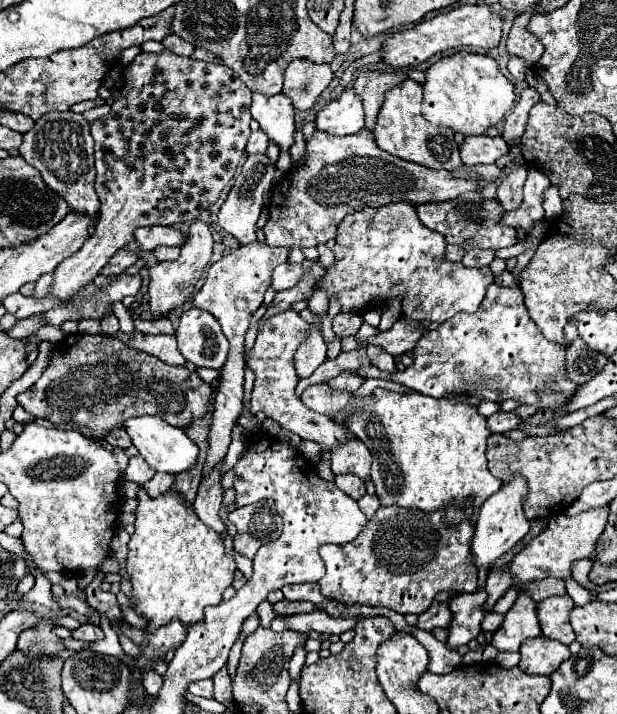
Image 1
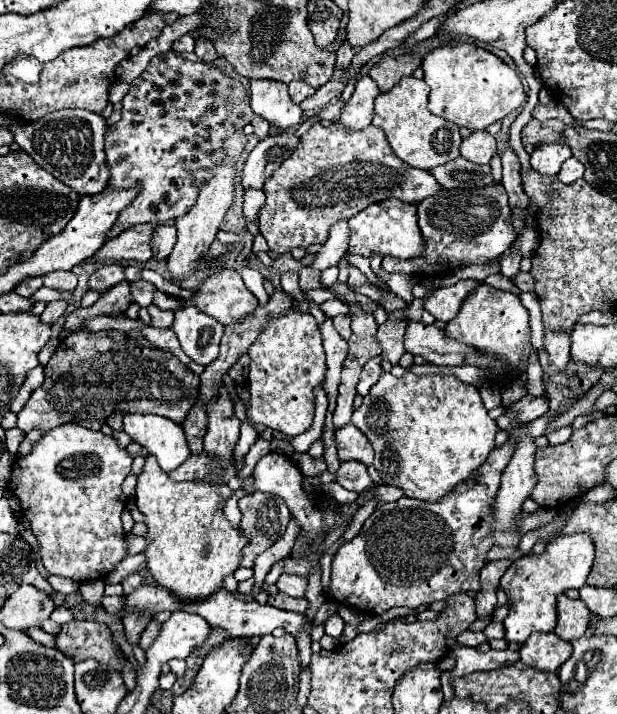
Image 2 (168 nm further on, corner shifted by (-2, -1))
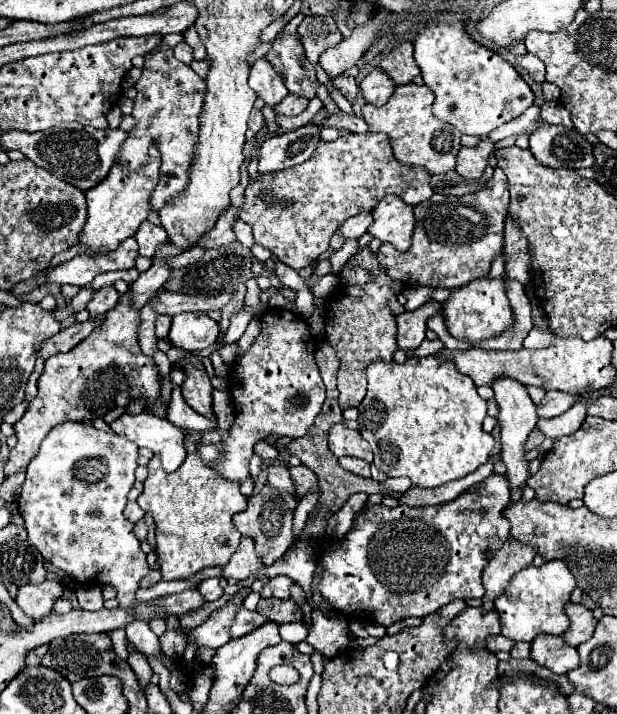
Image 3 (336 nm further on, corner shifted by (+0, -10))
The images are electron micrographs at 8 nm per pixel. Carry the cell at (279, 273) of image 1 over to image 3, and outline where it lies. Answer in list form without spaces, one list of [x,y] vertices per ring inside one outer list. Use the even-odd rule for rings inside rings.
[[[362,212],[362,214],[356,214],[352,218],[348,218],[340,228],[338,232],[344,234],[344,238],[358,238],[362,236],[368,228],[370,228],[370,222],[372,222],[372,214],[370,212]]]

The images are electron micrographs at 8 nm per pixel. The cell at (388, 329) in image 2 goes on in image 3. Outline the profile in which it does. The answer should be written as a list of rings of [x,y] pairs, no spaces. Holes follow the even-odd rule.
[[[430,300],[426,304],[422,304],[418,310],[414,312],[402,312],[400,316],[396,316],[398,322],[398,346],[408,352],[420,346],[420,342],[424,340],[424,332],[426,332],[426,322],[438,314],[442,308],[442,304],[438,304],[436,300]]]

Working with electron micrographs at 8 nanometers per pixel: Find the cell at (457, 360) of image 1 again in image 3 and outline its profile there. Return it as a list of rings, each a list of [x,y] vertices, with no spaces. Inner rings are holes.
[[[484,276],[484,278],[476,278],[466,286],[456,288],[450,294],[450,298],[444,302],[442,318],[446,322],[448,332],[458,340],[466,340],[474,344],[486,338],[500,336],[504,330],[508,330],[514,324],[512,308],[506,296],[506,280]]]

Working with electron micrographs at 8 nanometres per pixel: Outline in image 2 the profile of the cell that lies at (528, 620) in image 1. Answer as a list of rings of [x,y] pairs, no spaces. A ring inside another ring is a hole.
[[[590,533],[558,535],[548,541],[544,553],[528,553],[516,559],[504,573],[500,587],[508,595],[510,613],[504,619],[506,641],[522,645],[534,631],[548,633],[556,625],[556,597],[568,587],[582,587],[594,561],[594,545]]]

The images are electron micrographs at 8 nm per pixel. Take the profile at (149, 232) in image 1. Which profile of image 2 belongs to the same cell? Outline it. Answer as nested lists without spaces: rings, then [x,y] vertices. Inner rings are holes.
[[[142,223],[132,229],[122,231],[118,237],[106,241],[92,261],[106,261],[106,259],[132,259],[146,263],[152,259],[152,223]]]

